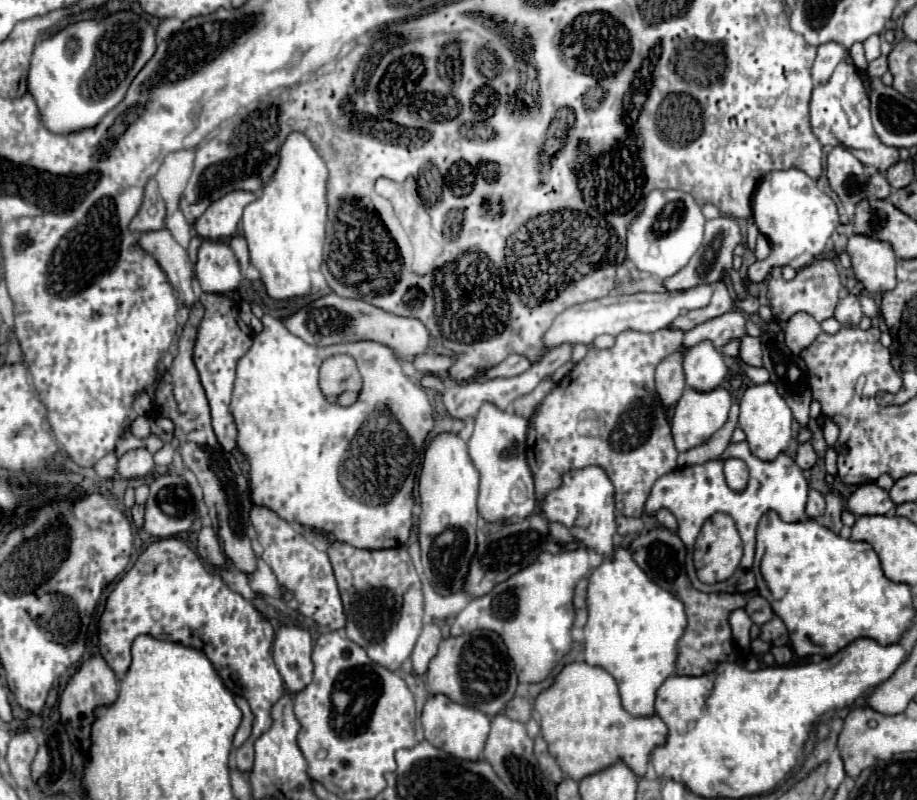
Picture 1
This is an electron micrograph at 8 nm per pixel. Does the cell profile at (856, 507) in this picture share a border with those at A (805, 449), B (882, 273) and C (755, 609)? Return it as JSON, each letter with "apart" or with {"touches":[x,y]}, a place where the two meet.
{"A":"apart","B":"apart","C":"apart"}

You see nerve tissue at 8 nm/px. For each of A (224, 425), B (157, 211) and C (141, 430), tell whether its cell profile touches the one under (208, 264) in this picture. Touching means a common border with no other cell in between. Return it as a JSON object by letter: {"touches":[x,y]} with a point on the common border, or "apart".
{"A":{"touches":[216,293]},"B":"apart","C":"apart"}

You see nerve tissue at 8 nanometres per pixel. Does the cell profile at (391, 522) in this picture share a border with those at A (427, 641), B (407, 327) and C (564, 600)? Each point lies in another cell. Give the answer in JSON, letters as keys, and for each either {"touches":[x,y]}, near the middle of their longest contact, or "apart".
{"A":"apart","B":{"touches":[342,342]},"C":"apart"}

